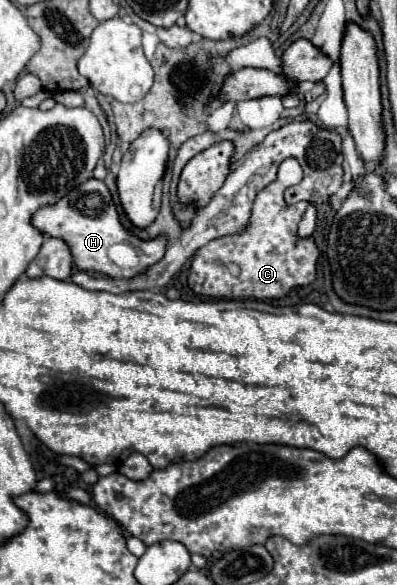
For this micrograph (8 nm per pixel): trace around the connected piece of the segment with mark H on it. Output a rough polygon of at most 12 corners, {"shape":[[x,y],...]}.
{"shape":[[99,179],[41,207],[33,225],[67,241],[77,269],[133,279],[165,235],[125,229]]}

